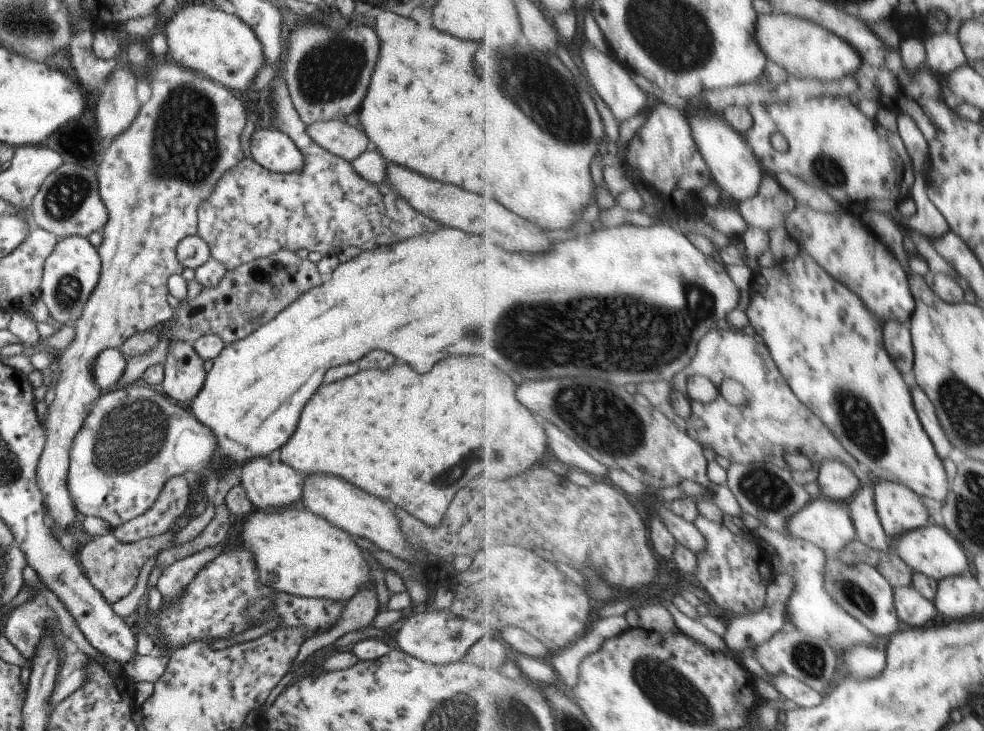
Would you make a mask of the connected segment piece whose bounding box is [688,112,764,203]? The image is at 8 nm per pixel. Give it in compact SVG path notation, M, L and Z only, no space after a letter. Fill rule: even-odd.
M709 112L688 115L688 122L692 128L692 137L696 142L697 150L708 164L712 178L720 186L723 196L738 203L753 196L758 191L764 176L761 170L763 166L748 141L745 140L745 136L734 129L727 120L711 116Z

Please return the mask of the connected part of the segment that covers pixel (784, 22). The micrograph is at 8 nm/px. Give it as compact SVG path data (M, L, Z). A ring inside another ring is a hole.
M771 11L766 15L758 15L754 36L766 59L795 77L840 81L846 76L855 75L863 62L861 53L849 41L825 25L789 13Z

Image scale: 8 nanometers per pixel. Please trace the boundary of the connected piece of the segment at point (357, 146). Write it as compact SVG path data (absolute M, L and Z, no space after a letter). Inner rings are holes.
M328 120L306 125L309 138L327 152L351 162L365 152L368 138L361 128L349 126L345 120Z

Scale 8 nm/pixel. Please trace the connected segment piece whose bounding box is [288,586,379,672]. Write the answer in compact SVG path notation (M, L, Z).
M371 586L369 588L359 588L353 594L353 598L343 606L337 624L333 624L328 632L311 637L301 644L288 672L295 671L314 651L334 643L335 640L346 633L369 626L378 612L378 602L374 588L371 588Z

